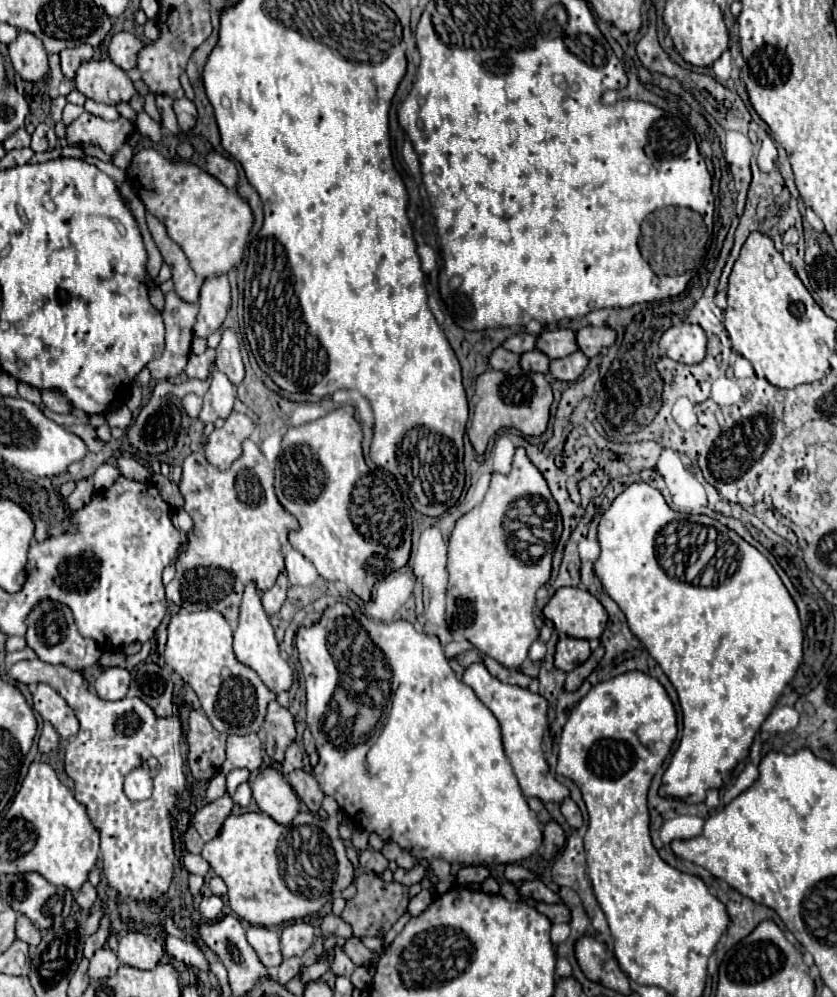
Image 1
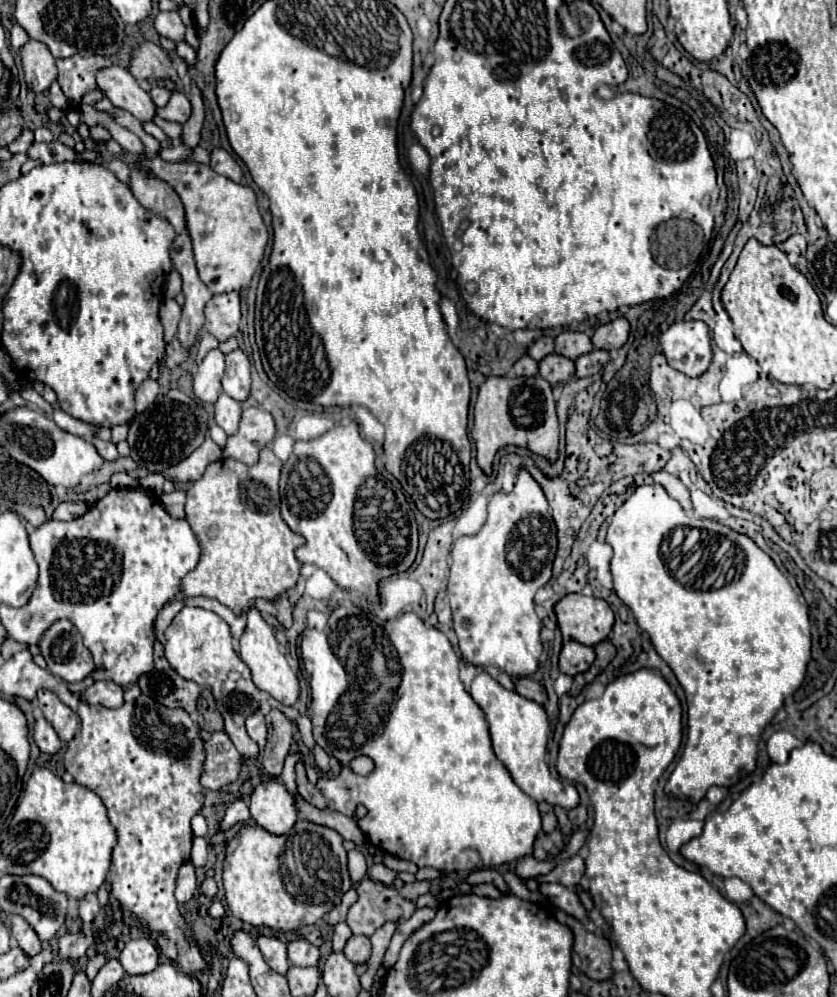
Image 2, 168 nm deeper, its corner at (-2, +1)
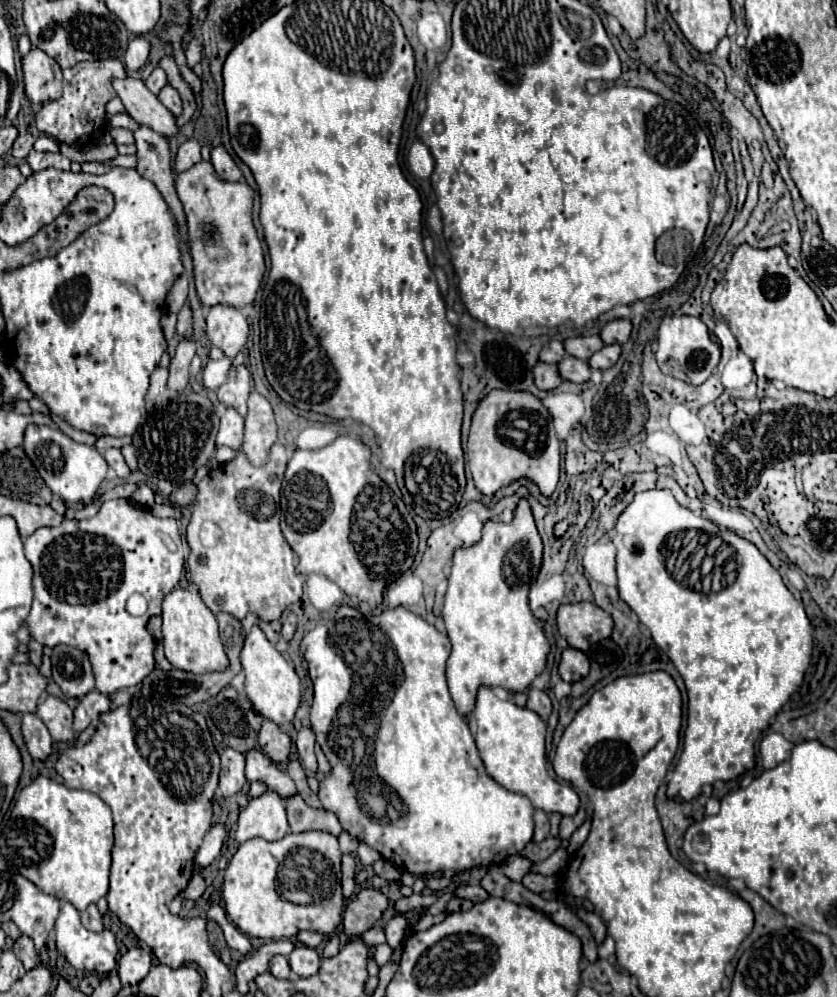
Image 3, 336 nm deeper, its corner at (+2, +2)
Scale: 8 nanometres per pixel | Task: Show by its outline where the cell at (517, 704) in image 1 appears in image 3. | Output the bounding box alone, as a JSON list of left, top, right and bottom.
[475,686,579,816]

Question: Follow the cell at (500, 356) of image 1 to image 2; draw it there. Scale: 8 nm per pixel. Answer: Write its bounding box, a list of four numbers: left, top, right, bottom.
[515,355,539,377]

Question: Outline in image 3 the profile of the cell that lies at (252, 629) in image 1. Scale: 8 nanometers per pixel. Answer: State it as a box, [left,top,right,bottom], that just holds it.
[239,624,301,726]

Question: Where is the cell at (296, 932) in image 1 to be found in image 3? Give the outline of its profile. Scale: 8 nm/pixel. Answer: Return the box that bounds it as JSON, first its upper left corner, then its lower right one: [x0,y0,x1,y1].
[289,944,319,978]

